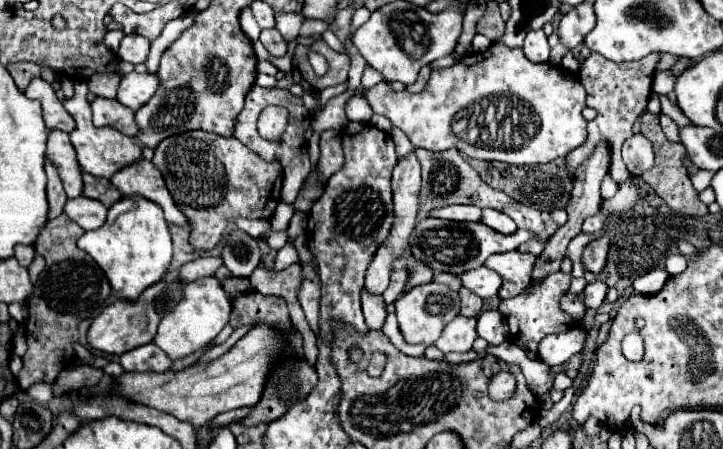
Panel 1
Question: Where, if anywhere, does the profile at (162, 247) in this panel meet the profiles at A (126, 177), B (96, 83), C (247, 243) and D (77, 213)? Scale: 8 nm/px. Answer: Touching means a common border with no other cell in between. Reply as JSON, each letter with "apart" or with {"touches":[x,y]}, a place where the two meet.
{"A":{"touches":[153,203]},"B":"apart","C":"apart","D":{"touches":[102,225]}}

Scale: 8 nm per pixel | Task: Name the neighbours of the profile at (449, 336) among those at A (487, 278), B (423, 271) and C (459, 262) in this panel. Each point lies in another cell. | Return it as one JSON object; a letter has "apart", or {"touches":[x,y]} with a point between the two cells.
{"A":"apart","B":"apart","C":"apart"}

